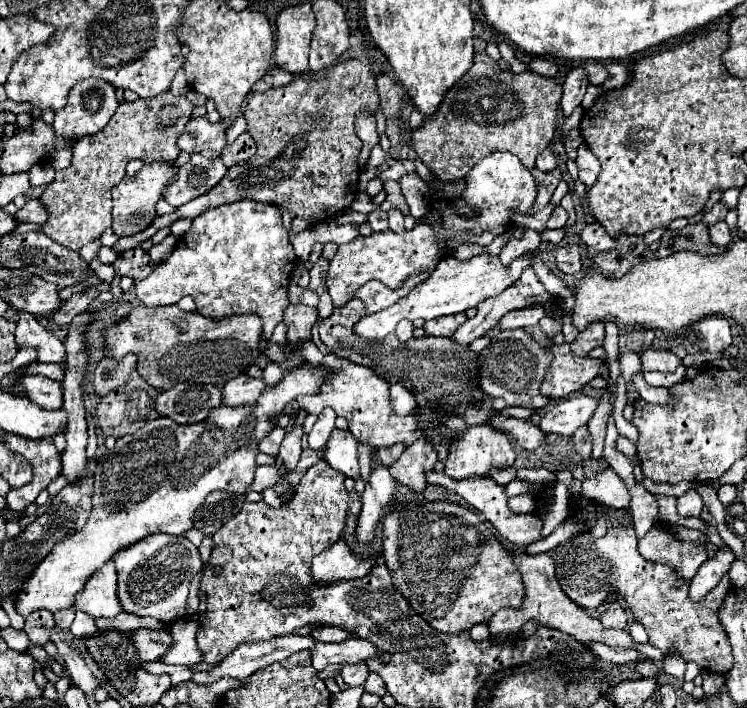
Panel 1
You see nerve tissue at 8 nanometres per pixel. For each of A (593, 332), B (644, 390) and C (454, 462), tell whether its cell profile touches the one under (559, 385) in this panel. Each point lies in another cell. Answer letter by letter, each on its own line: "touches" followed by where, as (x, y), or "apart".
A: touches (576, 354)
B: apart
C: apart

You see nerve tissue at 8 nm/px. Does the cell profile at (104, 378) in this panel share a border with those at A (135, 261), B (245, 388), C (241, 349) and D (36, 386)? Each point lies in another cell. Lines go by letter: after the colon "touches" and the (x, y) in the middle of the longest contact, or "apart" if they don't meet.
A: apart
B: apart
C: touches (124, 358)
D: apart

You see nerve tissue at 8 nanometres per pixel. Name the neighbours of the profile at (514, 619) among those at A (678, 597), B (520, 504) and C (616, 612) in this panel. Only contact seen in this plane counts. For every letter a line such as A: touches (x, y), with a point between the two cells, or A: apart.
A: touches (561, 586)
B: apart
C: touches (609, 628)

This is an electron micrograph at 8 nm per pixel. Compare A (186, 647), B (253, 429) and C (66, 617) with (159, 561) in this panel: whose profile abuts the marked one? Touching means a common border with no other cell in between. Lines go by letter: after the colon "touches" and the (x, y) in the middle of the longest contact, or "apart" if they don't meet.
A: touches (178, 617)
B: touches (131, 546)
C: apart

